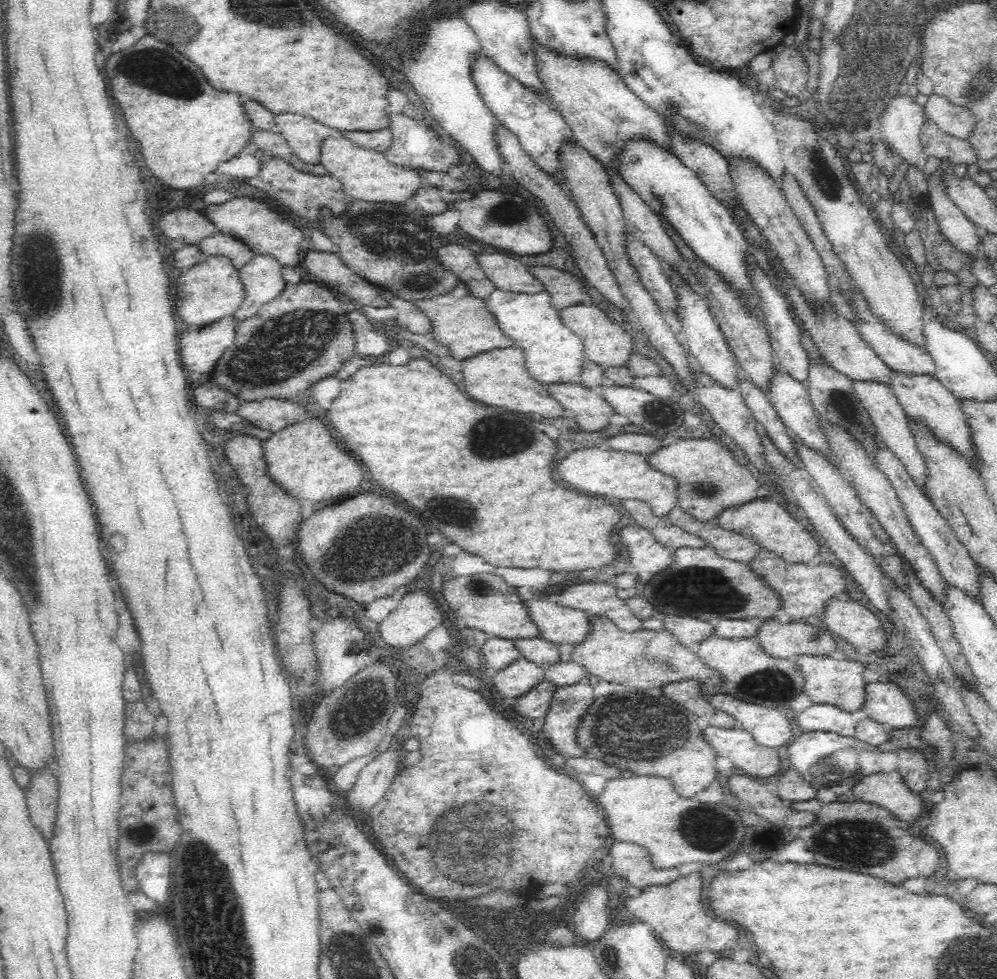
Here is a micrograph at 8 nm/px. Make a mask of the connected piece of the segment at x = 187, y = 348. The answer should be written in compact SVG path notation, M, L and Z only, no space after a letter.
M228 315L201 327L189 327L182 332L179 344L179 358L184 370L192 378L203 372L212 371L220 356L234 344L238 320Z

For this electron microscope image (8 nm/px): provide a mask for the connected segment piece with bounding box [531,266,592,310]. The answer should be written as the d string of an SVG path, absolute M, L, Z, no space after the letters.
M532 266L531 270L546 284L546 291L552 293L554 305L559 309L591 302L592 294L588 292L582 277L554 266Z

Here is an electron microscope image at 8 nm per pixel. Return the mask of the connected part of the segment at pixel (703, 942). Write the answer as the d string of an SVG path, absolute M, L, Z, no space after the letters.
M690 872L666 886L648 887L638 897L626 902L627 910L640 920L654 925L654 930L668 951L680 955L698 954L710 950L721 953L730 950L730 942L738 940L740 928L730 924L731 921L714 915L704 899L704 876L702 873Z

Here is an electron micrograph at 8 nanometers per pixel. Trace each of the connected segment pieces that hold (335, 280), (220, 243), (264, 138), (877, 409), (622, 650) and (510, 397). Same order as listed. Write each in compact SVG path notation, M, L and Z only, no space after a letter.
M308 248L304 263L309 272L316 276L318 284L326 284L329 288L345 293L358 306L382 306L386 304L380 292L380 286L360 277L341 254L316 251Z
M217 231L214 234L202 239L198 245L206 256L224 254L234 261L239 269L243 264L254 258L254 251L245 240L227 232Z
M256 131L252 136L252 141L258 145L259 154L263 157L280 157L290 164L293 164L298 170L302 172L309 172L318 176L326 172L326 168L322 163L310 164L308 161L302 160L296 155L295 150L290 147L290 143L286 137L280 132L276 131Z
M852 377L851 379L855 395L864 405L871 422L876 425L878 433L880 433L882 438L884 438L884 441L888 443L888 447L900 457L900 461L906 466L906 469L911 473L911 476L917 480L917 484L922 488L922 479L924 477L922 457L918 455L914 439L906 426L905 411L901 407L897 396L891 390L889 381L868 377L865 379Z
M665 614L663 630L638 630L626 632L606 616L592 615L594 634L586 642L575 646L571 660L590 671L593 678L616 682L630 690L660 690L663 686L682 679L700 679L702 692L707 696L723 692L724 673L708 666L698 655L696 645L716 635L712 621L692 615Z
M516 344L508 348L496 348L493 351L478 353L478 356L461 362L462 374L464 376L465 390L472 394L472 398L482 400L485 405L504 407L505 409L516 411L518 413L533 414L538 412L540 416L548 418L560 418L569 411L562 401L558 401L550 391L548 385L534 377L534 373L528 368L528 357L524 347Z

